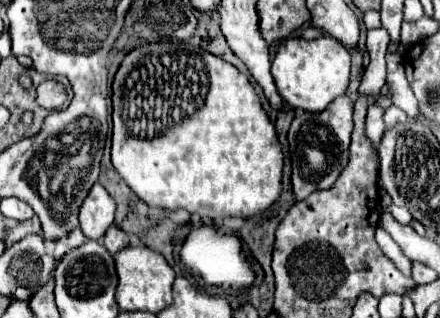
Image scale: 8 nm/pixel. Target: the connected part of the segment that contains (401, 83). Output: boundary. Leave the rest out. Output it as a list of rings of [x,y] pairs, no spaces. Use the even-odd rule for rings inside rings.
[[[400,42],[390,44],[386,54],[386,82],[388,82],[390,98],[394,106],[402,108],[408,114],[408,118],[418,118],[418,102],[408,86],[408,80],[404,74],[404,62],[402,62],[402,56],[398,54],[398,46]]]

